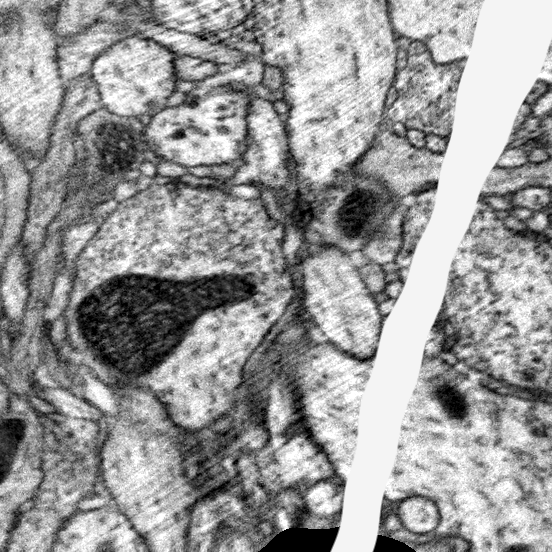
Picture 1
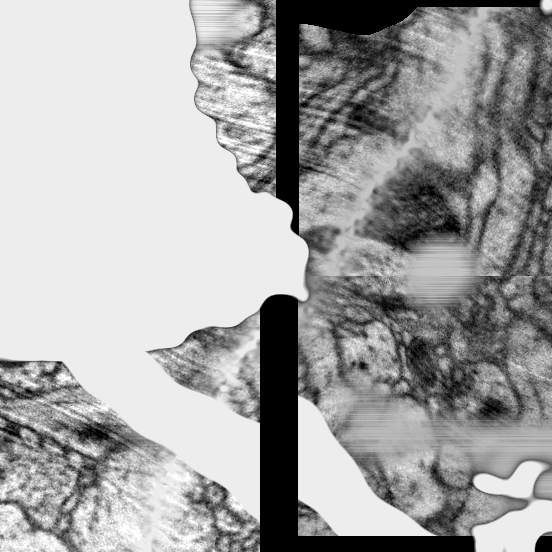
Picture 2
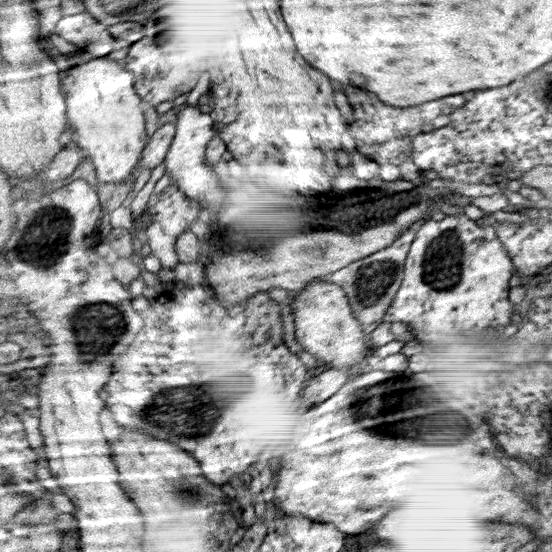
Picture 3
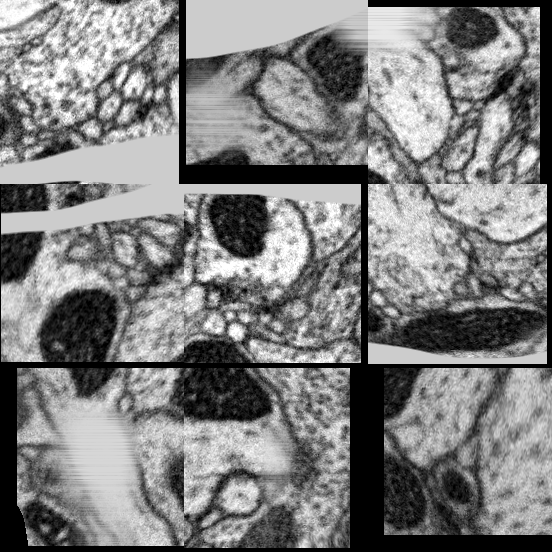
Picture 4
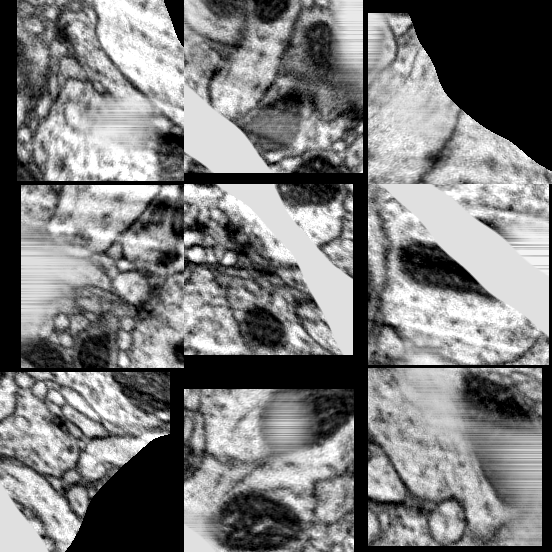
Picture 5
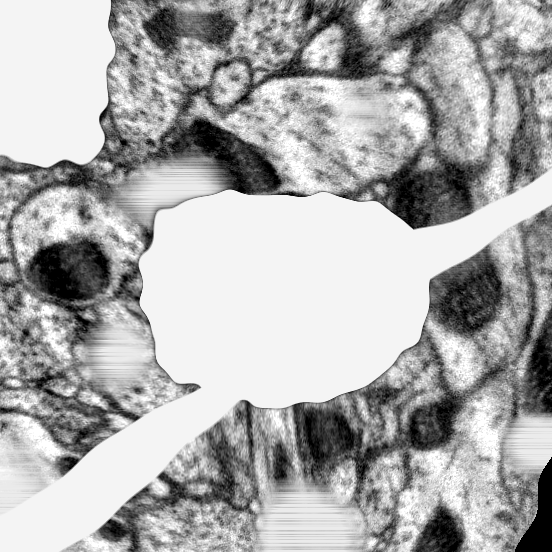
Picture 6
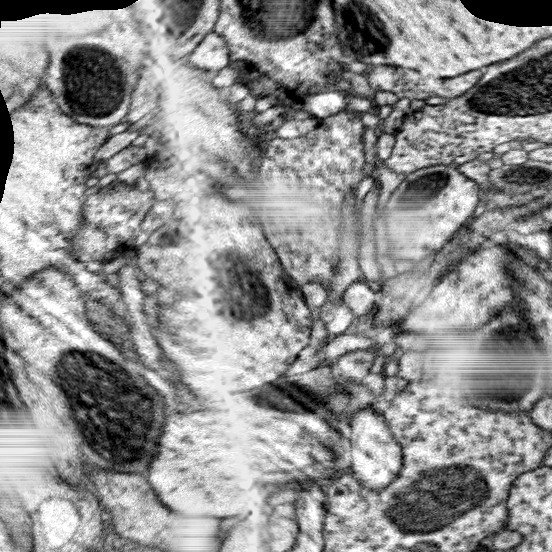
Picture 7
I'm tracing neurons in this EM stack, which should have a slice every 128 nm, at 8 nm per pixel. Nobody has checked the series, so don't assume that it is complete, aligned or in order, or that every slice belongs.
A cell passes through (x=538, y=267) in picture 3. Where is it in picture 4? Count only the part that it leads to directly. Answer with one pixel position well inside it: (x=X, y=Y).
(x=334, y=214)

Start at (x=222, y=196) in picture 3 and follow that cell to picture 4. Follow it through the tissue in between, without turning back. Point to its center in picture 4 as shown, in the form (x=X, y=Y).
(x=495, y=127)

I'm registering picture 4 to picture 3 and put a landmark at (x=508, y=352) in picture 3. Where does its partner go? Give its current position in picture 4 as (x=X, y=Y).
(x=316, y=332)

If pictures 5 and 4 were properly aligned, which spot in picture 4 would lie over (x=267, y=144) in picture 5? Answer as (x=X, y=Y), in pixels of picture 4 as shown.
(x=346, y=60)

